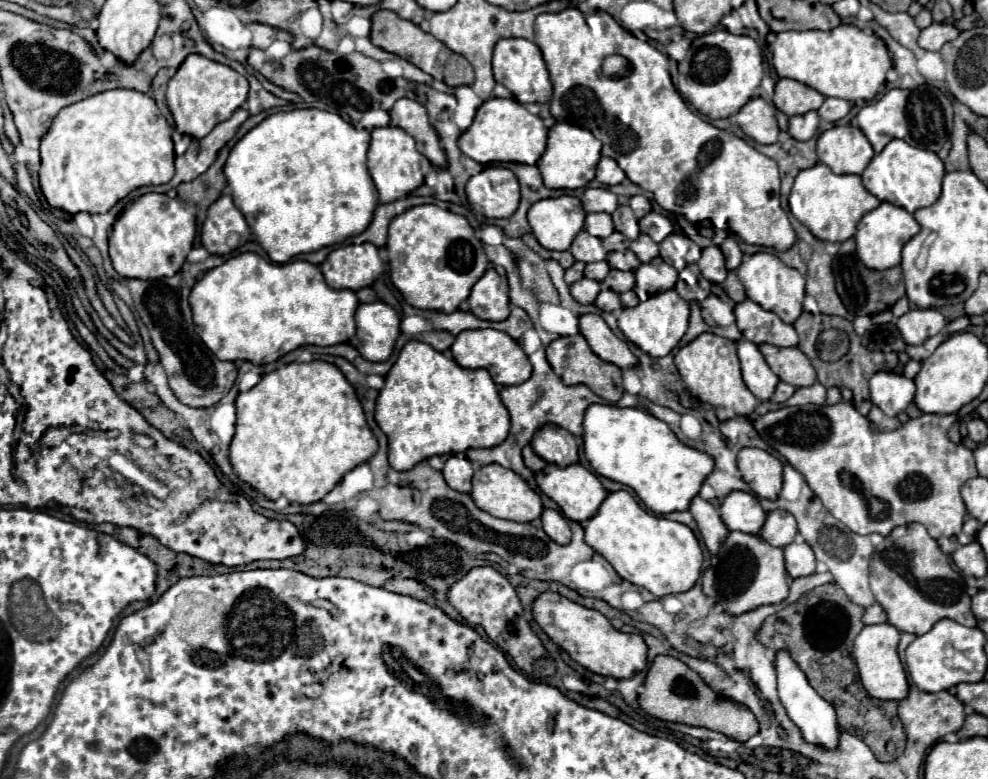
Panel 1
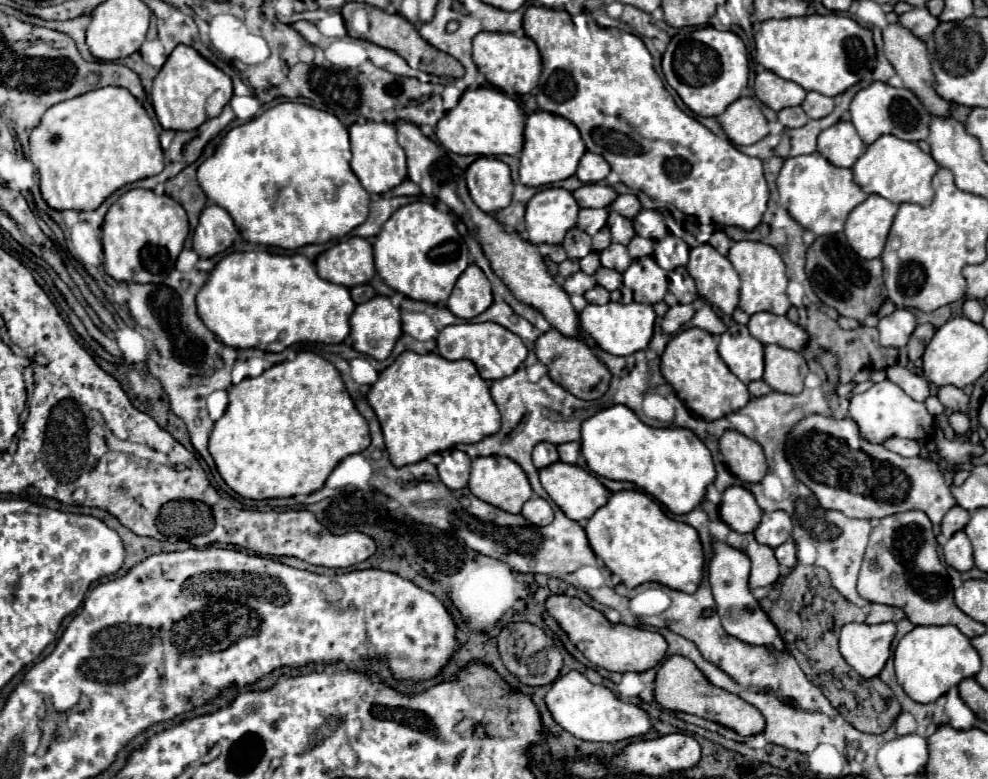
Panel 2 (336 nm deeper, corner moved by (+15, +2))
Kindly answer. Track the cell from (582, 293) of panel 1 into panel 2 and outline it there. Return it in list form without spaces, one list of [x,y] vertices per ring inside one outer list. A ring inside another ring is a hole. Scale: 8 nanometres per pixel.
[[[577,272],[577,274],[573,274],[573,276],[569,276],[569,278],[565,280],[563,288],[565,288],[567,294],[585,294],[585,292],[591,290],[595,284],[597,284],[597,282],[595,282],[593,276],[589,276],[589,274],[585,274],[585,272]]]

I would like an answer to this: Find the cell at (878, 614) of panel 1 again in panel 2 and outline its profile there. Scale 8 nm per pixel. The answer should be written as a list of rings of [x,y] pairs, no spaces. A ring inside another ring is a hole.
[[[873,604],[865,622],[867,624],[881,624],[881,622],[899,622],[903,618],[905,618],[905,612],[901,608],[885,606],[885,604]]]

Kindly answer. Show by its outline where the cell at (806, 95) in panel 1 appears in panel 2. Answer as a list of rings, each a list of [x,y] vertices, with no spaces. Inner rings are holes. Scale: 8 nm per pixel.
[[[761,70],[755,76],[755,96],[765,106],[779,112],[787,106],[799,106],[805,100],[807,92],[801,86],[797,86],[795,82],[779,78],[771,70]]]

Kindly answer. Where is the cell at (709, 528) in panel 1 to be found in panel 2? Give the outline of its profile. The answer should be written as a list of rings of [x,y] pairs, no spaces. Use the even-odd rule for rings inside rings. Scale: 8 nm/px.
[[[715,540],[713,550],[715,550],[715,556],[709,564],[709,582],[713,588],[713,598],[717,602],[717,612],[721,616],[723,628],[731,636],[741,638],[743,642],[749,642],[755,646],[773,644],[773,640],[777,636],[777,628],[773,626],[769,616],[761,608],[761,604],[751,594],[751,588],[749,588],[749,566],[751,566],[751,562],[749,562],[749,558],[743,552],[727,546],[725,542],[717,542],[717,540]]]

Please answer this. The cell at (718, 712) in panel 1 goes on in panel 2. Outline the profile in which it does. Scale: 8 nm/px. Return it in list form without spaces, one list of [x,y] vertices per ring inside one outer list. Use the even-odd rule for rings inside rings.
[[[685,656],[667,658],[657,672],[655,686],[657,686],[655,688],[655,698],[667,710],[679,710],[679,712],[701,716],[705,720],[723,724],[723,726],[735,730],[741,736],[755,736],[755,734],[763,732],[763,728],[765,728],[765,718],[755,706],[751,706],[743,698],[739,698],[739,696],[735,696],[735,694],[731,694],[723,688],[713,686],[705,678],[705,674]]]

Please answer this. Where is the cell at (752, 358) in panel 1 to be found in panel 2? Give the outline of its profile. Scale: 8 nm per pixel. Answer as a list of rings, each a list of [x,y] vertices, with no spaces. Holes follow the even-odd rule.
[[[733,324],[719,340],[719,356],[727,368],[745,384],[763,376],[763,344],[743,324]]]

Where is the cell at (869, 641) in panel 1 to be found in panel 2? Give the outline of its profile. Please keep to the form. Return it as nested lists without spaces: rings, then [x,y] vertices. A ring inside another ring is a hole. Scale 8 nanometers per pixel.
[[[845,624],[839,638],[841,656],[853,666],[863,678],[877,676],[889,654],[891,654],[891,640],[895,636],[895,624]]]

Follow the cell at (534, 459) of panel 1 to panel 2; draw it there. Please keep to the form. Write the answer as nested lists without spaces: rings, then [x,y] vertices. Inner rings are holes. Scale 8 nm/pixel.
[[[541,442],[535,446],[533,450],[533,464],[537,468],[545,468],[553,462],[559,460],[559,454],[557,454],[557,446],[555,444],[549,444],[549,442]]]

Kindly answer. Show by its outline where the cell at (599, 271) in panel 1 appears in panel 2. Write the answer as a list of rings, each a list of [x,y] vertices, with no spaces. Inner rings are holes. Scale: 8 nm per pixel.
[[[591,252],[585,258],[581,258],[581,270],[585,274],[595,274],[599,266],[601,266],[601,262],[599,262],[599,254],[597,252]]]

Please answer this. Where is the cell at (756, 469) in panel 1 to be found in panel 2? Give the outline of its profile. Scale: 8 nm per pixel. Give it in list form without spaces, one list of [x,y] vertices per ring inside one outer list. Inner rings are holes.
[[[727,430],[719,438],[719,450],[729,470],[743,482],[761,482],[767,474],[765,454],[759,442],[737,430]]]

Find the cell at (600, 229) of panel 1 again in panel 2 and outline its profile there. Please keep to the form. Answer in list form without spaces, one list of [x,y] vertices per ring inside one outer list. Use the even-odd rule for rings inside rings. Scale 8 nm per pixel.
[[[583,208],[583,210],[579,210],[577,228],[585,230],[589,236],[593,236],[593,234],[597,234],[607,224],[607,216],[609,216],[607,208],[599,208],[599,210]]]

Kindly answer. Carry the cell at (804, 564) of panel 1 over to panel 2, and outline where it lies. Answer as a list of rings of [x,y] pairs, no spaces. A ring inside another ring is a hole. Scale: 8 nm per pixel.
[[[789,540],[789,542],[781,544],[779,548],[775,548],[775,558],[777,558],[779,564],[793,568],[797,564],[797,558],[795,558],[795,542]]]

